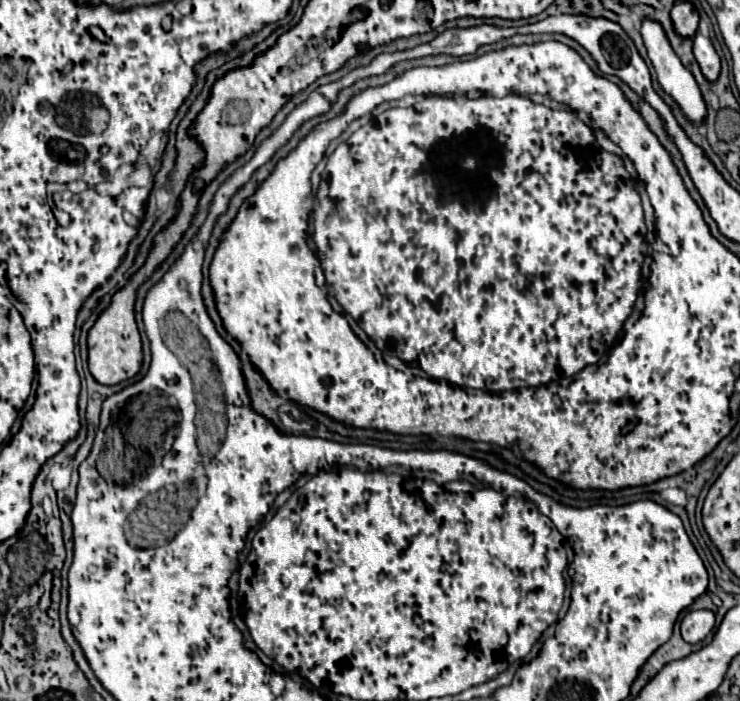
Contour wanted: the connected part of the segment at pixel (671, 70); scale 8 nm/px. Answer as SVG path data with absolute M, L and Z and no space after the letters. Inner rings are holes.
M642 20L642 26L640 26L640 34L642 34L642 40L644 40L644 46L648 50L648 58L652 60L654 68L656 68L656 74L658 74L658 82L660 86L664 88L664 92L668 92L676 102L678 106L682 108L682 112L688 116L688 120L692 122L702 122L706 118L706 104L702 100L702 94L700 94L700 88L692 76L692 72L678 60L678 54L672 50L668 38L666 38L666 32L664 28L656 22L656 20Z

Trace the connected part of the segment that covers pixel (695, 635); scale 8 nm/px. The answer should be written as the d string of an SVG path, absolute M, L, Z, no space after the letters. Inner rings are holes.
M690 610L680 624L682 638L688 644L696 644L704 640L712 628L714 628L714 614L710 610Z

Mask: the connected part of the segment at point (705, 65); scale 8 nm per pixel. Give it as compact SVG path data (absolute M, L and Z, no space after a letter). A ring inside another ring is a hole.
M696 32L696 36L694 36L694 56L700 64L702 74L708 80L716 80L720 74L720 56L716 54L710 38L702 36L700 32Z

